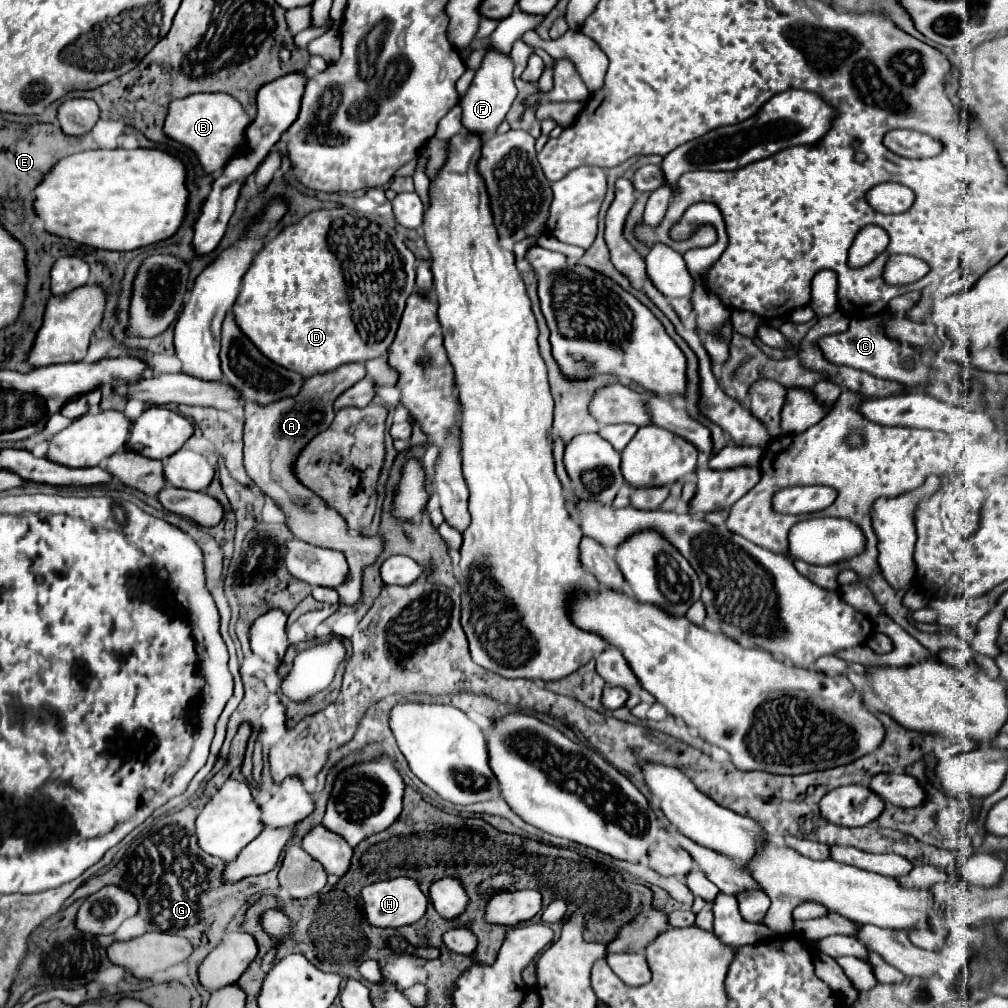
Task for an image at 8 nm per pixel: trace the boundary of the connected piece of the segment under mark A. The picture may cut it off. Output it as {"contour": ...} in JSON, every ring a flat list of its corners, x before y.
{"contour":[[344,364,332,372,304,378,304,384,296,396,288,396,284,400,276,400,276,404,266,406,256,402,248,402,244,406,244,466,248,476,266,496,274,498,284,508,284,512,288,514,288,526,296,538,310,542,314,546,338,550,346,556,350,566,350,578,344,586,338,588,340,604,346,606,354,606,360,600,362,568,378,558,378,554,382,552,382,540,378,536,350,536,344,518,336,510,326,506,322,498,318,498,314,492,310,492,296,480,292,472,292,462,308,440,312,440,316,434,320,434,332,424,334,400,364,376,364,364]]}

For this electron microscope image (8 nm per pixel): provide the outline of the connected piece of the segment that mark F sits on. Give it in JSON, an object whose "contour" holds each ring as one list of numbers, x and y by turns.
{"contour":[[492,48,486,52,486,56,482,60,482,66,476,72,474,82,470,84,468,92,460,100,464,130,468,130,472,134,478,134,478,136,484,136,488,132,494,132,502,124,506,112,510,110,510,106,516,98,516,86,514,86,512,70,514,68,512,68,510,56,494,52]]}

